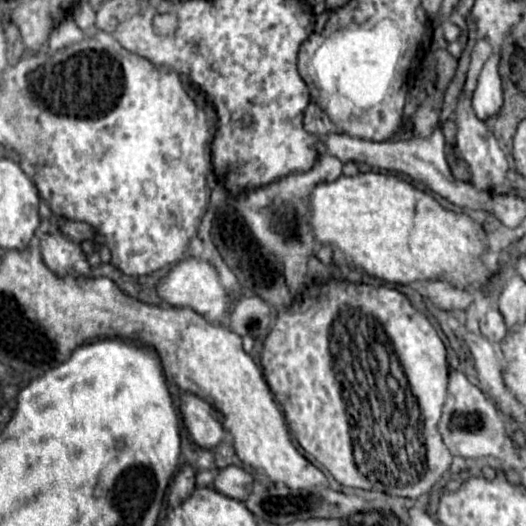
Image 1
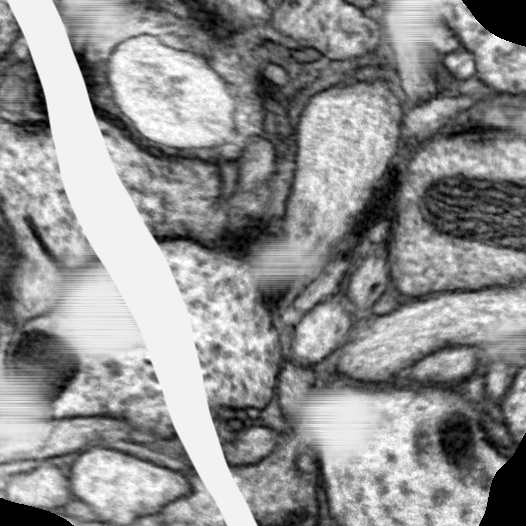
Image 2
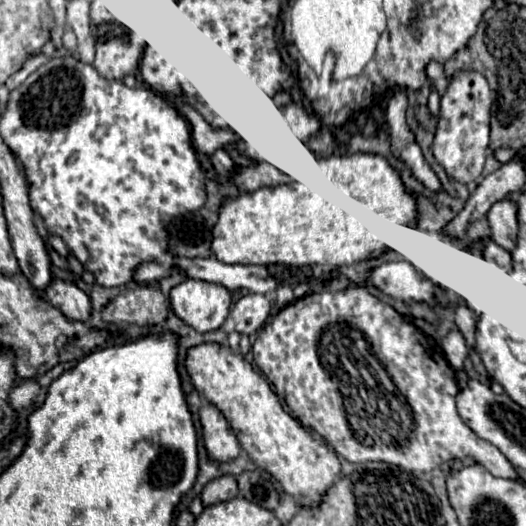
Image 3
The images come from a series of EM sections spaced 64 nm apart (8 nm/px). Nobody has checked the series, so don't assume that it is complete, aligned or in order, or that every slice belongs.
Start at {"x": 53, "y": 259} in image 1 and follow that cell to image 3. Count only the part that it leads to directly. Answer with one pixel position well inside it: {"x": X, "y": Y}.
{"x": 66, "y": 296}

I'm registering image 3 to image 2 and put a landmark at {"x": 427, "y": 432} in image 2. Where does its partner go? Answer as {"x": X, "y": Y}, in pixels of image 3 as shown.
{"x": 153, "y": 446}

